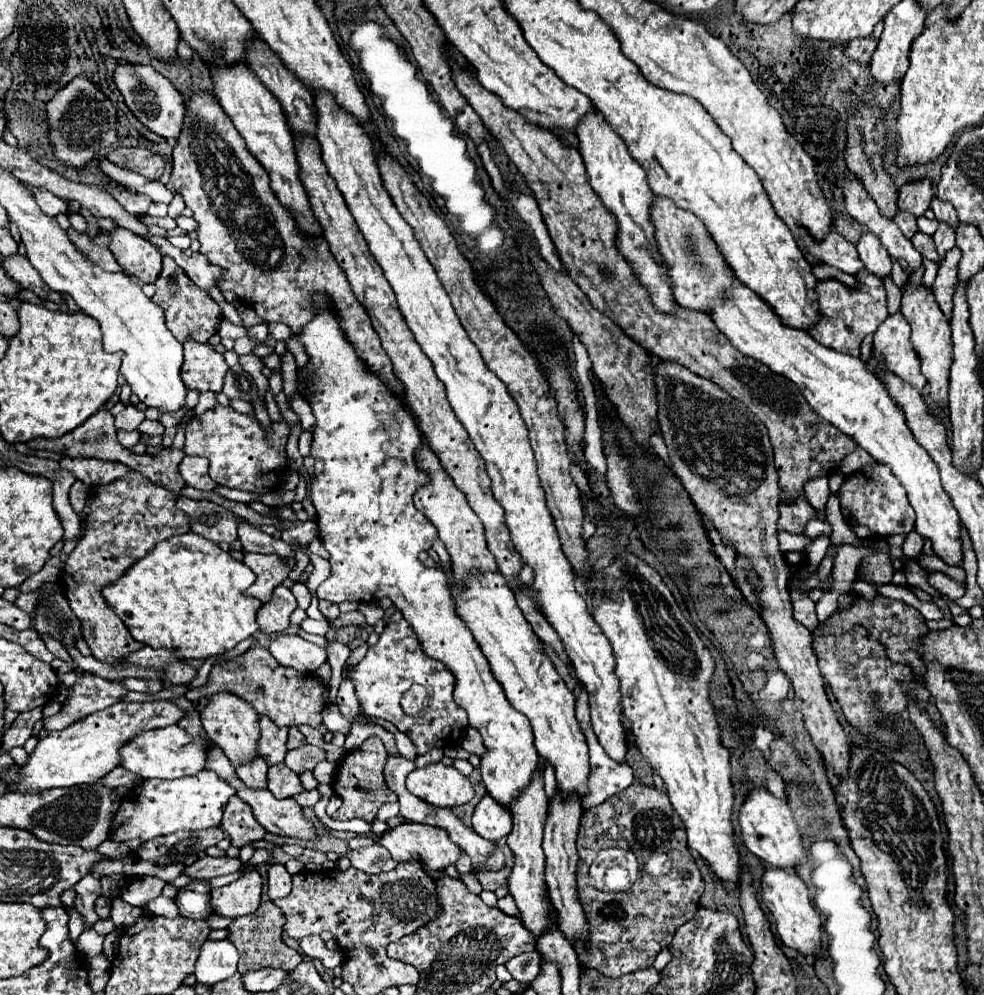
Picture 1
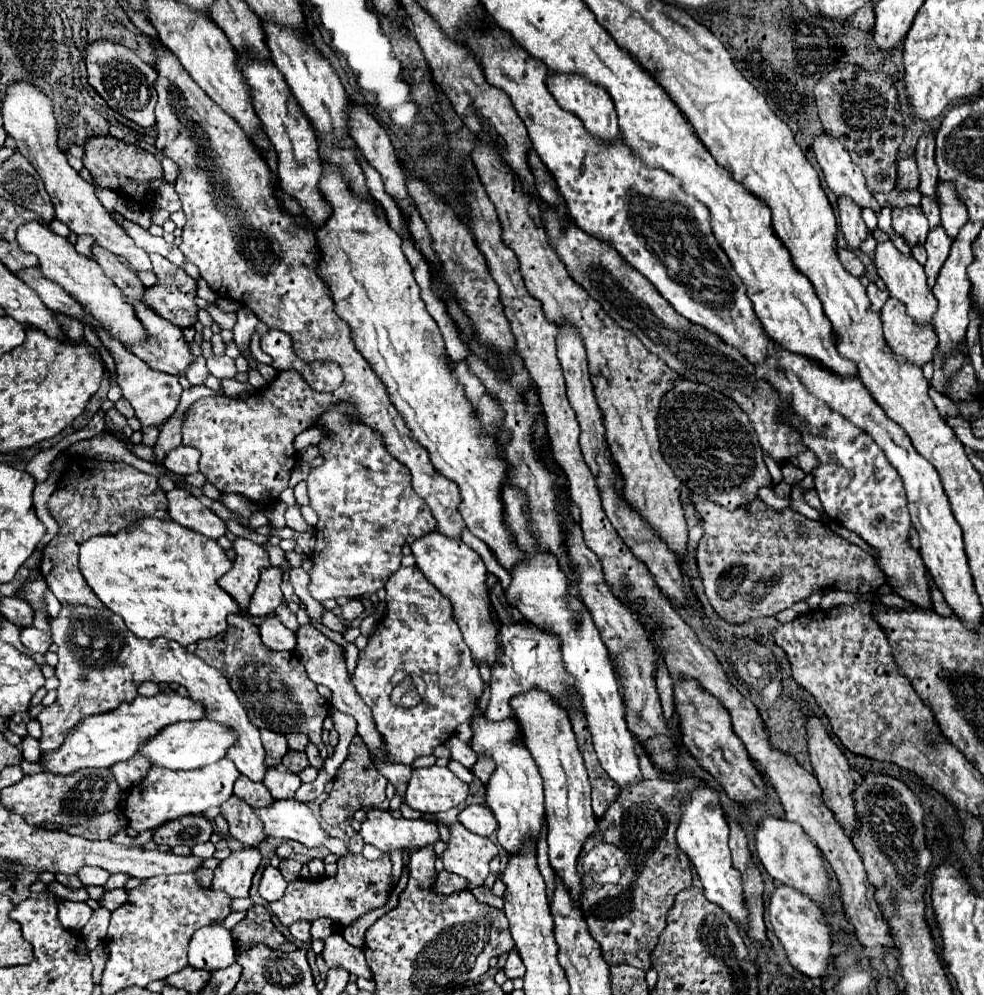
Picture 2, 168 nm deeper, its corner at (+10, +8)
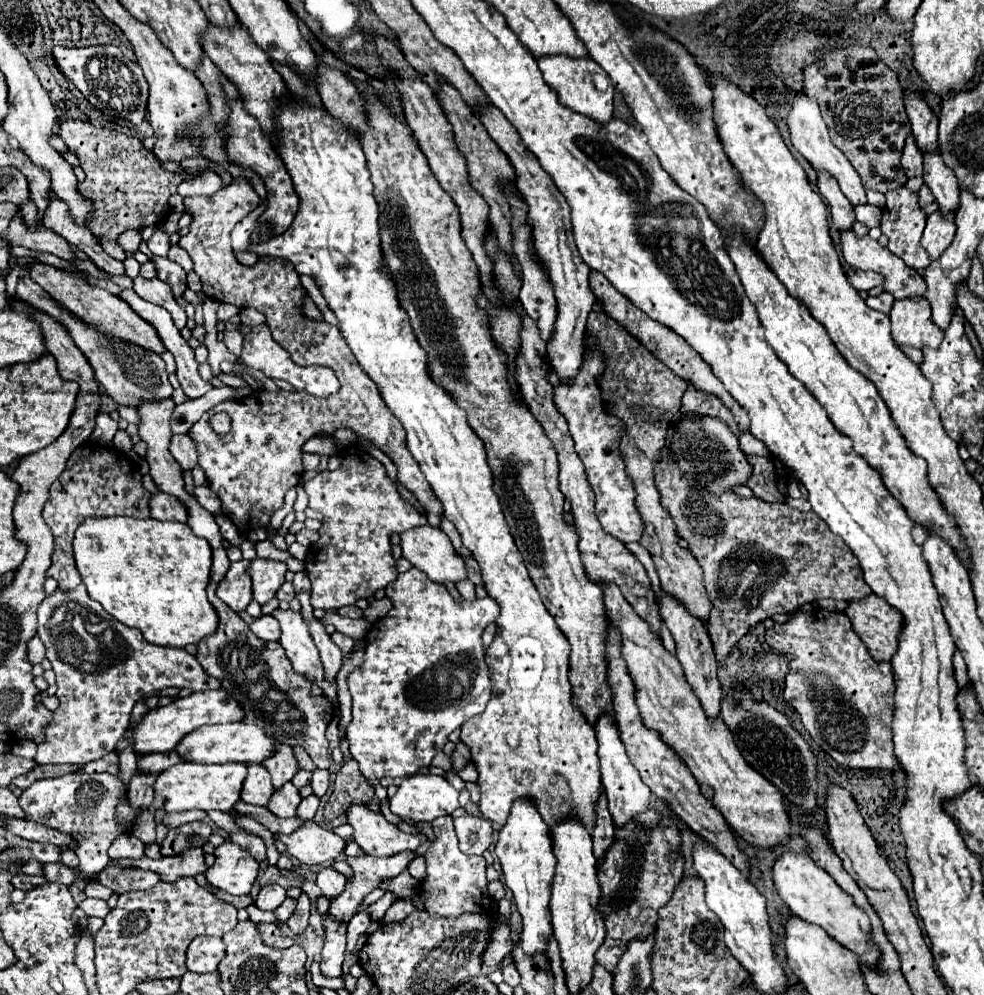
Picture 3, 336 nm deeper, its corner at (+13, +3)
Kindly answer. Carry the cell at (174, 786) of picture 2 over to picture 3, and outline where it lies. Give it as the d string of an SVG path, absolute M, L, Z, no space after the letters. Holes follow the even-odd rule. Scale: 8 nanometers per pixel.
M182 762L174 768L168 768L156 778L156 798L152 804L152 812L158 808L164 808L166 812L184 812L184 810L222 810L230 812L232 806L240 798L242 782L246 778L248 770L246 764L240 762L228 762L228 764L194 764L194 762Z

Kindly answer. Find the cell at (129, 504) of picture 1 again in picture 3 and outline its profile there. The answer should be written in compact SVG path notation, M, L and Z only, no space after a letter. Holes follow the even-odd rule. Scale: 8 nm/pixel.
M84 444L74 450L68 460L62 476L52 484L50 498L44 504L44 520L54 534L54 552L52 566L46 576L54 578L60 588L76 588L82 578L78 576L74 556L72 556L72 540L74 530L80 520L86 516L102 518L102 516L132 516L132 518L150 518L148 508L150 492L142 486L142 474L138 466L124 454L110 446L100 444Z

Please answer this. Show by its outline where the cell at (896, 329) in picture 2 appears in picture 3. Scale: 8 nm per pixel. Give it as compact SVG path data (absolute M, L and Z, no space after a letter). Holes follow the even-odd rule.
M924 296L896 300L890 312L890 322L892 338L898 346L908 344L914 348L936 348L944 338L944 332L932 322L932 308Z

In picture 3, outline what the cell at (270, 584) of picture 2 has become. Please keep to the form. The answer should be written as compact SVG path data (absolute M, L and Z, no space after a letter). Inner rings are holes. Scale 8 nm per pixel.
M254 558L248 574L252 578L252 590L254 590L254 600L260 604L266 604L276 596L276 590L284 582L286 574L286 564L280 560L264 560L264 558Z

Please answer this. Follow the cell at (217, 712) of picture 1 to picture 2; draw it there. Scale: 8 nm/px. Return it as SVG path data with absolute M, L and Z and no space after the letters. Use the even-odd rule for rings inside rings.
M63 607L57 619L51 619L53 641L59 645L57 655L57 699L53 705L45 707L37 721L41 723L41 751L57 747L65 739L65 731L71 731L81 719L93 713L109 711L119 707L123 701L133 701L137 695L137 685L145 681L160 683L179 683L189 691L189 697L203 705L205 717L227 725L237 733L235 745L229 747L227 759L237 765L237 769L251 781L263 781L265 775L265 751L261 745L259 729L249 721L245 707L237 699L235 691L221 671L209 667L205 661L187 653L179 643L167 639L139 639L125 623L115 621L109 609L93 611L89 607ZM161 647L161 649L159 649Z

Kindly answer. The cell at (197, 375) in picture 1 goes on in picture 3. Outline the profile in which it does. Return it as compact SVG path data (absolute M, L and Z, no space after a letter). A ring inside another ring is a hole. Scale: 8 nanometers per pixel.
M30 262L28 266L30 266L30 278L36 284L40 284L56 302L60 302L66 310L70 310L78 318L82 318L82 320L98 326L108 336L114 334L120 340L130 340L130 342L134 342L134 344L138 344L142 348L154 350L158 354L166 350L164 344L162 344L162 340L158 340L158 334L154 332L154 328L150 328L150 324L146 324L146 320L142 320L132 308L128 308L128 304L122 298L118 298L118 296L114 296L114 294L110 294L110 292L106 292L102 288L96 288L96 286L88 284L80 276L74 276L74 274L64 272L64 270L52 268L48 264Z

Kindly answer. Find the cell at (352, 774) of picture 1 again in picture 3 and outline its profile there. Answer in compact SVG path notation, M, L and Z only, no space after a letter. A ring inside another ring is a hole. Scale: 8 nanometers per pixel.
M356 760L344 762L336 776L334 792L324 806L324 818L330 822L336 816L346 812L346 806L350 804L368 804L374 798L374 788L368 784L368 780L358 770Z

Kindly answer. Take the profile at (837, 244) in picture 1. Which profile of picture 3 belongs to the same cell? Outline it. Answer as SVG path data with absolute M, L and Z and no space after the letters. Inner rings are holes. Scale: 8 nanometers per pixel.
M856 270L854 276L850 276L850 284L856 288L856 290L870 290L874 286L882 286L884 284L884 278L876 272L862 272L862 270Z

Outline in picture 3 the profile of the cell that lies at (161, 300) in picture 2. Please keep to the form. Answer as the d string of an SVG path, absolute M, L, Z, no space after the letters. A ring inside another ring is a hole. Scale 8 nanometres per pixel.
M154 258L156 270L158 270L158 278L166 284L172 286L174 296L182 296L182 292L186 290L186 272L180 264L172 262L170 258Z

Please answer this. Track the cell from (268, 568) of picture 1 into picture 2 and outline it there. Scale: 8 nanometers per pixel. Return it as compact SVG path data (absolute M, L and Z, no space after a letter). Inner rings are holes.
M235 539L233 549L237 553L235 565L231 571L227 571L219 579L219 583L225 591L229 591L233 595L233 599L237 599L239 607L245 611L249 605L249 599L255 593L255 587L259 583L261 569L267 569L271 563L269 563L267 551L261 545L255 545L253 541Z

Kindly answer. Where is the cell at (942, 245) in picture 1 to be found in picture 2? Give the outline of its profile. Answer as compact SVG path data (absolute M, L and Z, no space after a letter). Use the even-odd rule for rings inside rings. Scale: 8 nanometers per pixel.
M923 197L921 199L921 209L923 209L923 213L929 219L929 229L939 227L941 219L939 219L939 205L937 205L937 201L935 199L929 199L929 197Z

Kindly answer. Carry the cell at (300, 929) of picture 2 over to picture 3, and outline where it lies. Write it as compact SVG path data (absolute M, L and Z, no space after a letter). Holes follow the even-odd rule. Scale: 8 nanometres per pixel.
M302 894L296 902L296 910L294 914L288 918L288 928L294 932L294 934L302 934L308 926L308 916L310 916L310 900L306 894Z

